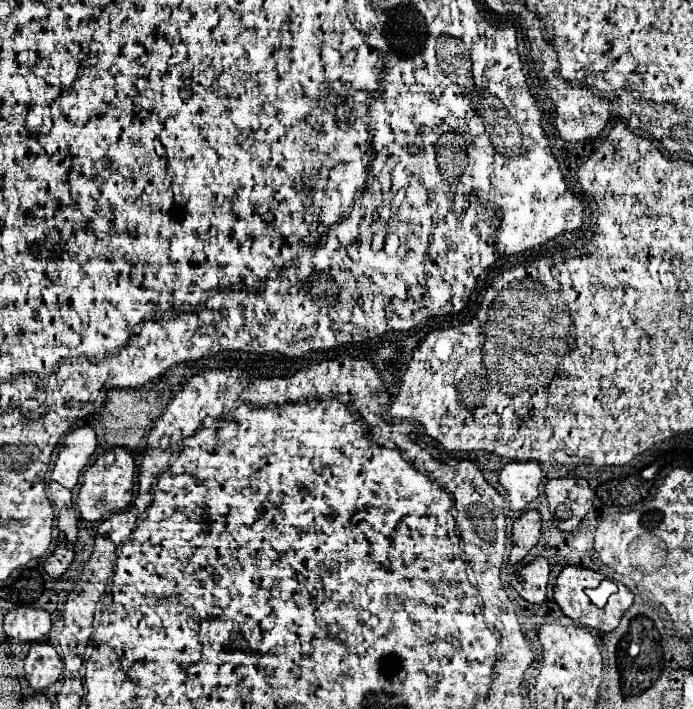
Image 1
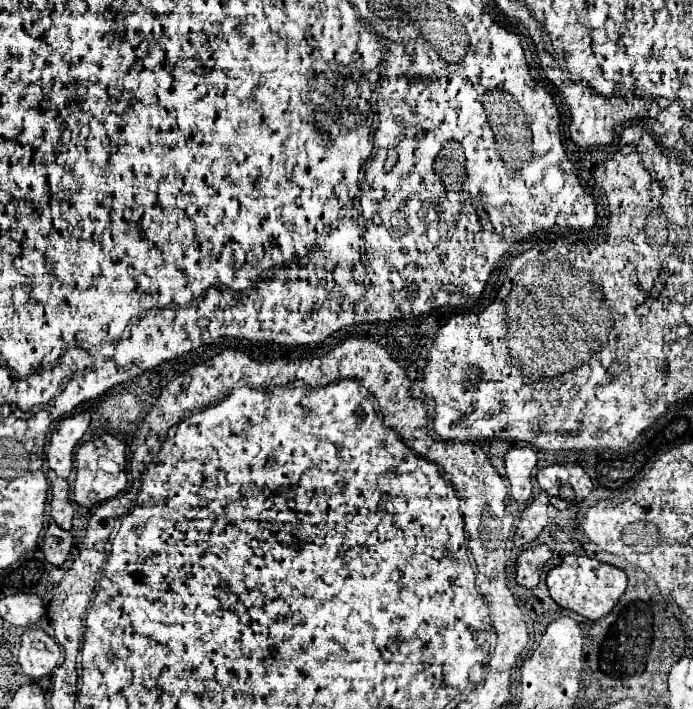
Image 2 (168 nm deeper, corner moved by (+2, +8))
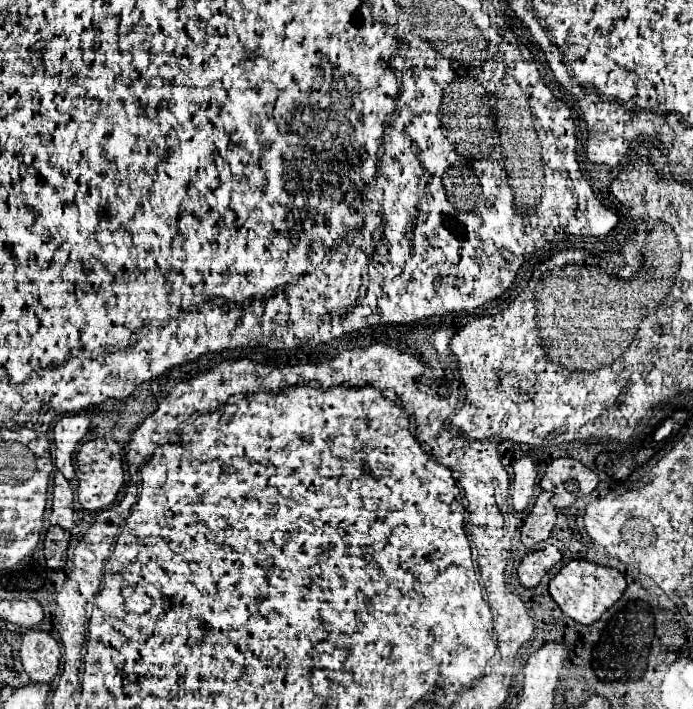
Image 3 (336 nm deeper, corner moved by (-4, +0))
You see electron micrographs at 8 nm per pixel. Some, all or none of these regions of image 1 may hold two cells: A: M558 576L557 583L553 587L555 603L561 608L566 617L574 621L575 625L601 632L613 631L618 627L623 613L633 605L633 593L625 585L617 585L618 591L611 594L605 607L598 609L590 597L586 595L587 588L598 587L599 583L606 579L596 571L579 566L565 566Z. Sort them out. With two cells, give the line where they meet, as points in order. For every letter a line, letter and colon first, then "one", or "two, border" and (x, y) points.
A: one

